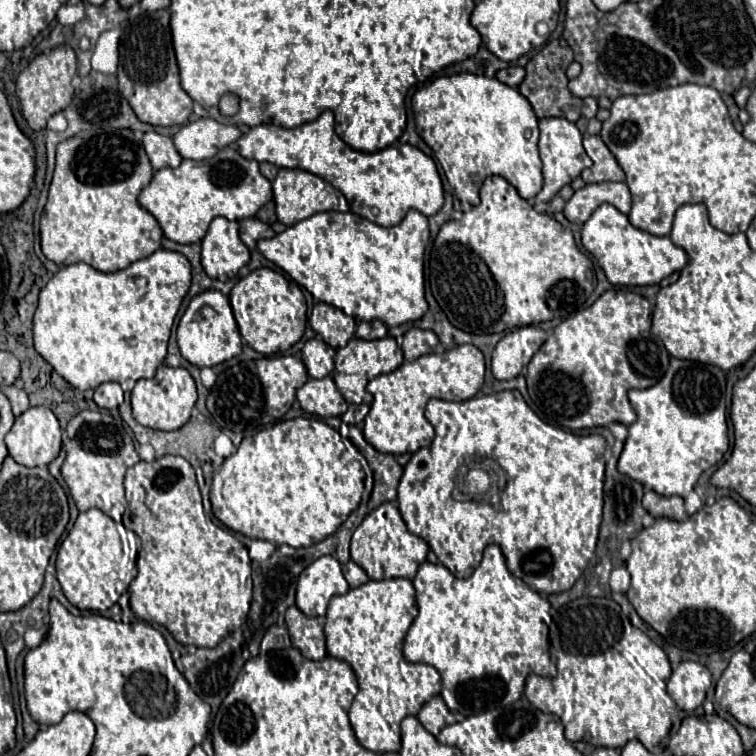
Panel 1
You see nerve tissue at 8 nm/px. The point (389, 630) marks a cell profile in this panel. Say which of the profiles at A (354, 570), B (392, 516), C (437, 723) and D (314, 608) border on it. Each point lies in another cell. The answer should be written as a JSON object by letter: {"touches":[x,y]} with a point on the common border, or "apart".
{"A":{"touches":[360,585]},"B":{"touches":[391,577]},"C":{"touches":[426,701]},"D":{"touches":[332,597]}}

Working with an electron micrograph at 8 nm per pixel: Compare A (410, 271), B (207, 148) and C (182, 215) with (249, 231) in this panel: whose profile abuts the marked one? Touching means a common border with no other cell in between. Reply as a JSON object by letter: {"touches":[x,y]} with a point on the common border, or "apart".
{"A":{"touches":[263,238]},"B":"apart","C":{"touches":[246,217]}}

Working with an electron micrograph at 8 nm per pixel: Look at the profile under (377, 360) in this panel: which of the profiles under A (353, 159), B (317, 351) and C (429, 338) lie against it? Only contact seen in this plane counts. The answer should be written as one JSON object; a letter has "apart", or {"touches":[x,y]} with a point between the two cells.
{"A":"apart","B":{"touches":[333,361]},"C":{"touches":[402,350]}}

